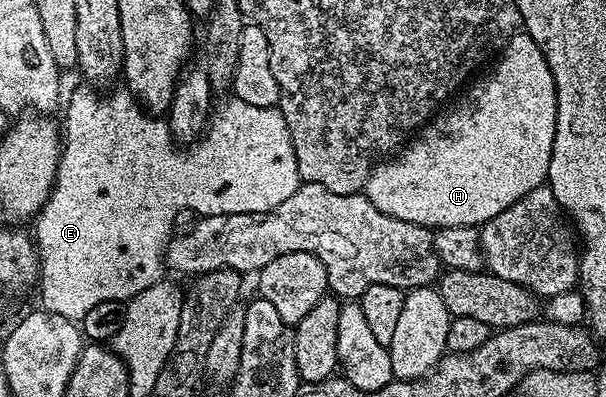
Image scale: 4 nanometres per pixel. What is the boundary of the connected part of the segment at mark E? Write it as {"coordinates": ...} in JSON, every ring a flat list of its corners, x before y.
{"coordinates":[[93,87,78,88,70,96,70,101,66,104,66,117,60,120,60,139,62,142,62,153,58,159,58,169,54,185,50,191,50,197,44,202,44,206,38,211,36,219,33,221,32,229,33,239,36,241,38,250,38,261,41,264,40,288,42,286,42,304,41,311,51,312,52,314,65,315,67,313,68,300,75,300,75,313,83,313,92,310,92,306,99,302,116,302,121,300,129,302,133,296,140,294,140,290,148,290,148,286,159,283,163,279,162,268,164,269,164,249,171,239,172,231,170,227,174,224,178,212,187,208,190,212,198,212,199,217,203,216,227,216,228,214,248,214,249,212,259,211,258,196,267,196,265,207,267,209,280,206,284,198,292,198,294,188,292,186,299,183,300,177,296,162,291,158,294,151,292,142,288,134,288,122,284,122,282,113,277,107,265,108,264,106,248,106,229,102,222,108,222,112,215,111,209,117,204,131,197,142,191,143,181,152,175,144,170,134,169,123,157,115,144,110,143,105,138,103,133,92,121,90,114,92,111,96,98,96]]}

